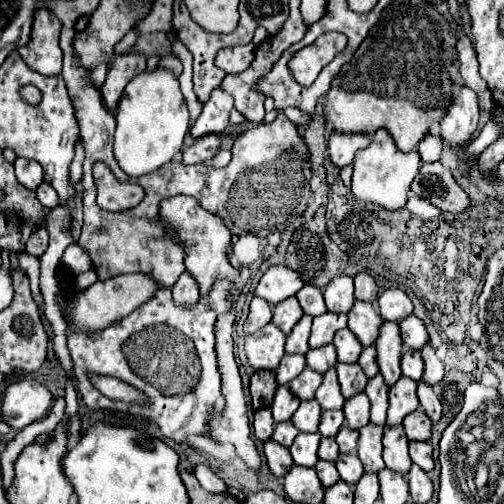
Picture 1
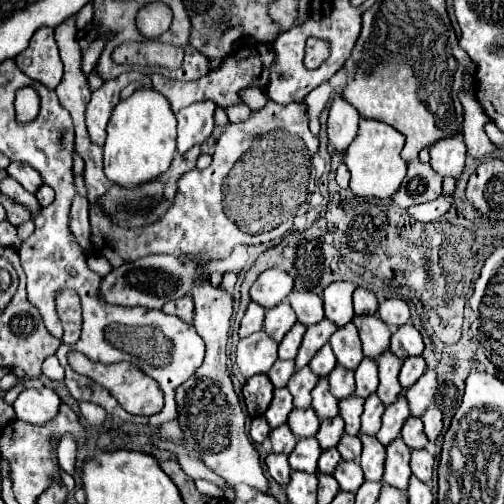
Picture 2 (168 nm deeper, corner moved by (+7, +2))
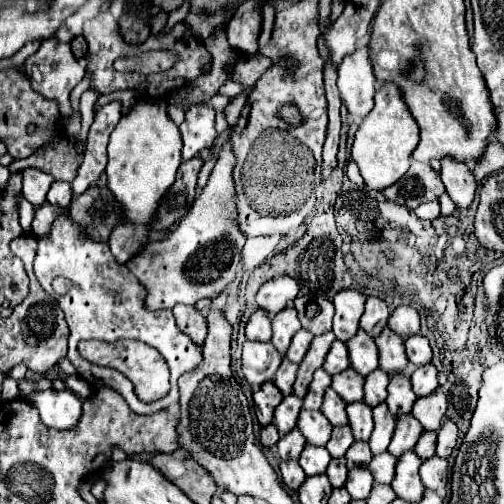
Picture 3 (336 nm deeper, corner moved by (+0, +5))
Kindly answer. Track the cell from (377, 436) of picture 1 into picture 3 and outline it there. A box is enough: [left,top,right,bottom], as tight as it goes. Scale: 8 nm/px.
[369,453,397,485]

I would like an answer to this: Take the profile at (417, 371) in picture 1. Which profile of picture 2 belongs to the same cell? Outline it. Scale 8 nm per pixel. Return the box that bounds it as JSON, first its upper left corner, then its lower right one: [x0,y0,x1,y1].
[400,356,426,388]

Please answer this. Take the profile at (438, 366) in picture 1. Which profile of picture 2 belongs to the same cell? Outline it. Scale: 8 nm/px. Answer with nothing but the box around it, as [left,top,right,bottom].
[406,370,436,416]

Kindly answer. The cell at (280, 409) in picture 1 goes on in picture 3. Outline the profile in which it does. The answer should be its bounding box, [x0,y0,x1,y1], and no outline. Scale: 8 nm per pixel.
[275,395,303,435]

